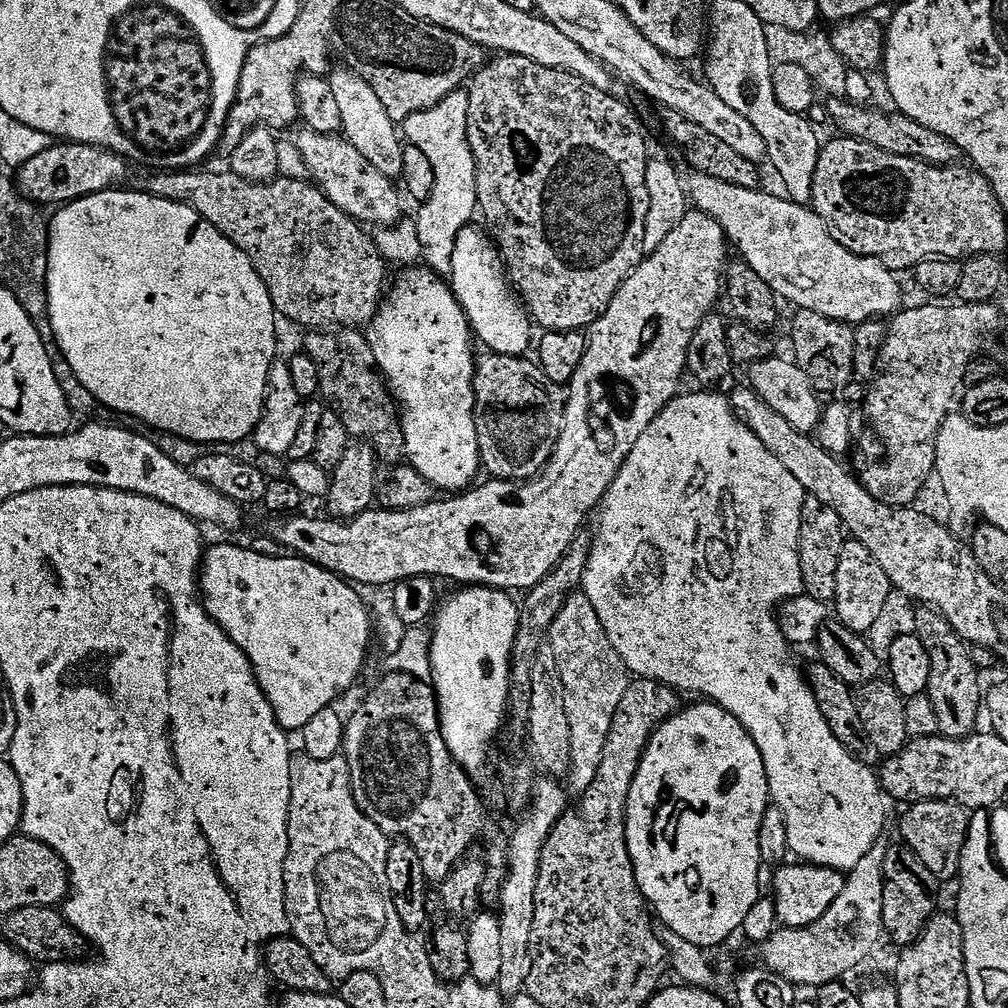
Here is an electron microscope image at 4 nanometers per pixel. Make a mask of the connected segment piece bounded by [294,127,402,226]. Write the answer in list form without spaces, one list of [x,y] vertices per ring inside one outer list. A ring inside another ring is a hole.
[[[301,127],[299,131],[294,136],[298,153],[308,167],[307,175],[327,200],[334,202],[334,206],[338,206],[346,215],[364,226],[393,225],[401,219],[401,193],[397,185],[375,166],[370,166],[370,162],[366,162],[366,158],[362,158],[362,154],[358,154],[358,150],[354,150],[352,143],[345,140],[343,135],[318,134],[305,127]]]

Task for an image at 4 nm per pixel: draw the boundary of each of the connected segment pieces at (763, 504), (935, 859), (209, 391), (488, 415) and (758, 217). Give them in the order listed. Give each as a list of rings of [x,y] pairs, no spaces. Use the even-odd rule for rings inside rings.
[[[716,390],[698,391],[702,392],[692,392],[689,396],[680,394],[673,398],[632,443],[632,449],[624,460],[620,473],[598,505],[600,521],[596,524],[596,537],[593,535],[590,540],[582,590],[586,598],[590,598],[590,606],[594,606],[604,633],[610,638],[614,650],[618,650],[622,662],[633,677],[657,680],[681,694],[697,692],[700,695],[697,697],[707,698],[711,703],[734,714],[738,722],[742,722],[750,738],[754,738],[754,746],[758,746],[762,756],[768,790],[775,807],[777,804],[784,815],[784,832],[788,835],[789,850],[796,855],[793,857],[816,864],[820,868],[832,868],[836,872],[847,874],[854,866],[858,866],[862,858],[866,858],[866,854],[870,854],[870,850],[883,837],[880,835],[884,832],[885,797],[882,795],[877,773],[873,769],[871,772],[860,761],[863,759],[846,751],[842,742],[834,738],[830,726],[826,726],[826,718],[822,718],[822,710],[818,710],[812,687],[808,685],[802,668],[792,661],[793,649],[782,634],[779,621],[773,616],[779,605],[804,591],[802,570],[799,569],[798,534],[806,493],[798,478],[794,478],[794,474],[790,474],[790,470],[786,470],[786,466],[782,466],[782,462],[778,462],[778,458],[774,458],[774,454],[770,454],[754,433],[732,412],[727,395],[719,396]]]
[[[922,800],[911,805],[912,808],[900,820],[900,836],[903,847],[911,850],[935,876],[957,875],[960,855],[968,837],[969,809],[955,800]]]
[[[120,191],[95,192],[77,200],[70,200],[67,204],[55,209],[56,217],[51,217],[48,225],[48,321],[52,327],[52,337],[55,338],[56,344],[60,347],[60,353],[66,358],[66,362],[70,362],[70,370],[74,370],[78,382],[82,382],[82,386],[86,386],[86,390],[90,390],[90,394],[94,394],[94,398],[100,403],[101,409],[107,410],[109,408],[112,412],[125,412],[126,415],[133,416],[134,419],[141,420],[144,424],[149,424],[149,429],[169,432],[175,436],[193,440],[194,443],[201,446],[207,446],[207,444],[212,444],[208,446],[228,446],[224,444],[236,444],[239,440],[246,439],[247,436],[249,439],[256,431],[256,423],[260,421],[260,412],[264,408],[264,395],[268,393],[270,366],[278,356],[278,352],[276,352],[278,313],[276,307],[272,305],[270,290],[266,290],[266,282],[262,282],[258,270],[254,270],[248,255],[242,250],[238,250],[238,246],[234,246],[234,242],[230,242],[230,238],[223,236],[213,224],[206,222],[206,218],[202,218],[202,214],[193,210],[190,204],[179,204],[173,200],[152,196],[148,192]]]
[[[485,351],[484,356],[477,355],[476,373],[472,376],[474,390],[474,422],[478,434],[478,450],[483,471],[497,480],[527,482],[543,472],[548,459],[551,458],[560,437],[562,412],[552,401],[547,392],[542,373],[531,359],[524,356],[498,356],[494,352]]]
[[[692,172],[689,177],[686,180],[686,196],[691,203],[692,200],[696,203],[693,204],[695,211],[704,212],[720,223],[731,247],[740,251],[739,259],[750,265],[754,273],[769,284],[781,301],[789,300],[790,303],[797,304],[797,309],[822,314],[831,320],[841,320],[849,326],[864,324],[879,317],[884,308],[880,295],[884,295],[885,302],[892,310],[901,307],[900,288],[896,285],[897,277],[892,269],[873,256],[859,256],[846,250],[846,246],[842,246],[832,237],[822,217],[811,207],[795,204],[783,195],[771,196],[765,190],[730,186],[730,182],[710,178],[701,172]]]

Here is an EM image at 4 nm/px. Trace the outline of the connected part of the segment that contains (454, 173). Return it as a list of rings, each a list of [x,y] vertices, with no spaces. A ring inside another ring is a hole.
[[[459,88],[456,89],[455,92],[449,93],[449,95],[447,95],[445,98],[440,100],[439,103],[435,104],[432,108],[427,108],[422,112],[415,112],[410,116],[410,118],[402,122],[402,134],[403,137],[405,138],[405,141],[409,144],[418,147],[418,150],[420,150],[422,154],[426,155],[426,158],[429,159],[430,161],[431,169],[432,171],[434,171],[434,186],[431,187],[430,198],[428,198],[426,201],[423,201],[419,205],[420,210],[418,214],[415,213],[414,219],[418,228],[418,239],[420,241],[423,263],[427,267],[431,268],[433,272],[435,272],[437,275],[440,276],[446,276],[451,273],[454,241],[456,241],[456,238],[458,234],[461,232],[461,230],[467,227],[473,221],[471,220],[472,214],[474,216],[478,208],[476,202],[476,160],[473,158],[472,148],[468,144],[468,116],[469,116],[468,94],[467,91],[464,91],[463,89]]]

